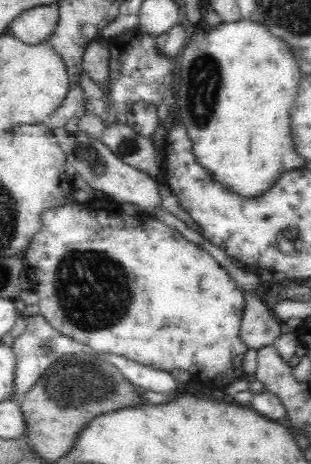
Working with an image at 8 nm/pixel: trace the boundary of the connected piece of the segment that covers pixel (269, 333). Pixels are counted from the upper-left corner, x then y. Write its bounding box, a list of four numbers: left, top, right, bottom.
[239,291,285,350]

